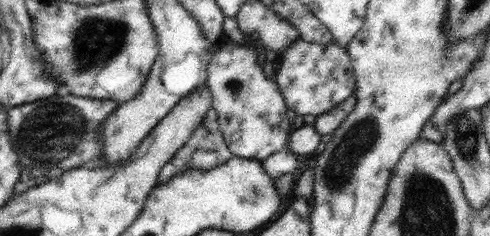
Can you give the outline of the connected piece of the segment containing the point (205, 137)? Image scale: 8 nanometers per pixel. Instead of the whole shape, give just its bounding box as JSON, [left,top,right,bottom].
[157,108,232,185]

